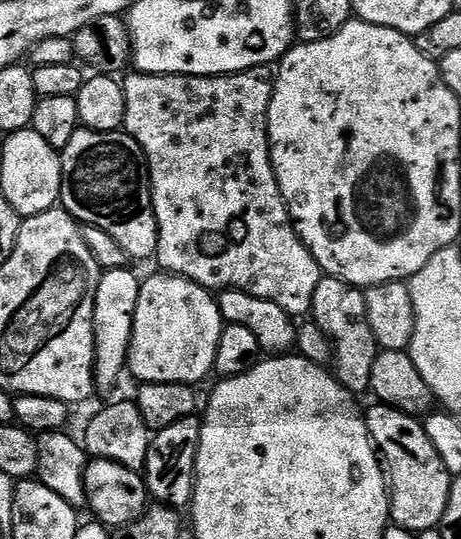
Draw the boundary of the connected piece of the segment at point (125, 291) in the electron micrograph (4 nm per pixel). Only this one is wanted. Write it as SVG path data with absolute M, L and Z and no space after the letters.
M130 268L105 271L98 279L94 297L94 376L99 387L110 386L128 366L136 300L140 300L140 278Z

